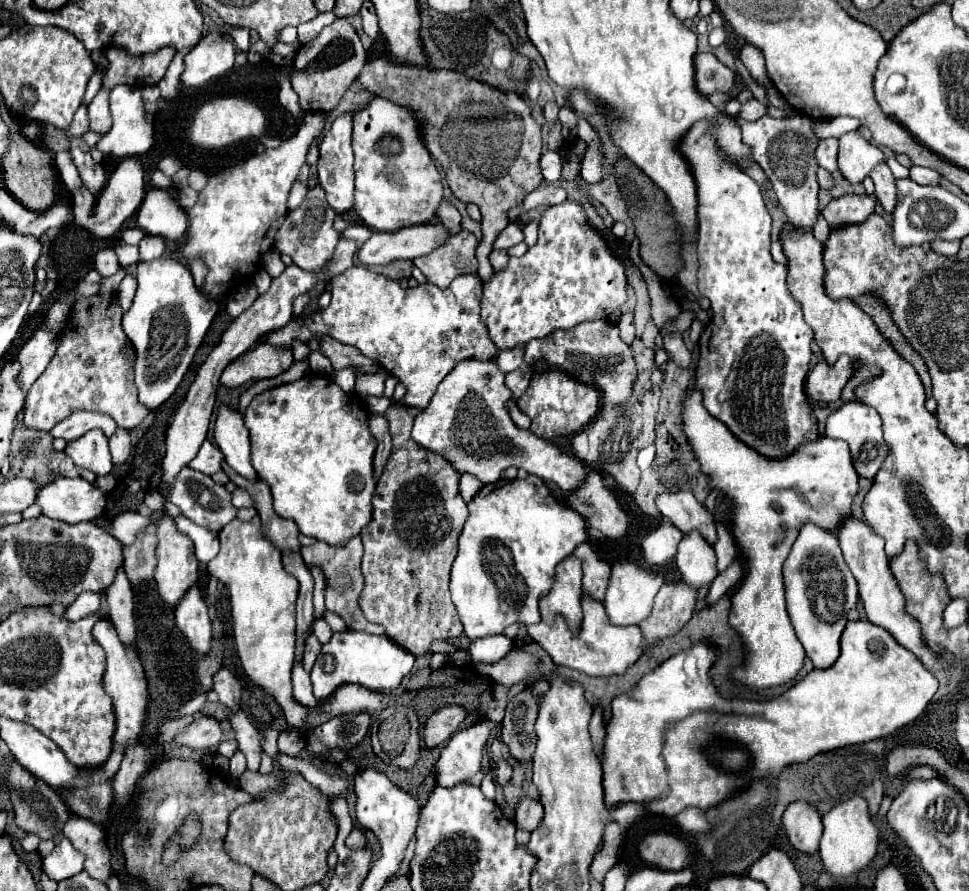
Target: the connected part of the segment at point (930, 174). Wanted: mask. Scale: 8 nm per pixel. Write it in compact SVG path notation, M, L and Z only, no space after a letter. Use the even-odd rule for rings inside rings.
M912 166L910 168L910 178L918 184L930 184L930 186L938 186L942 176L932 170L932 168L924 168L924 166Z

